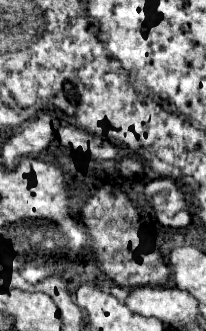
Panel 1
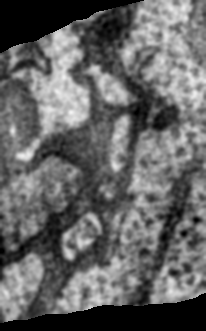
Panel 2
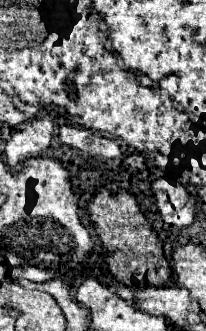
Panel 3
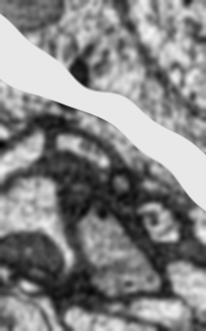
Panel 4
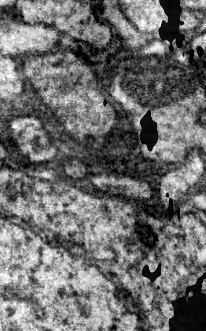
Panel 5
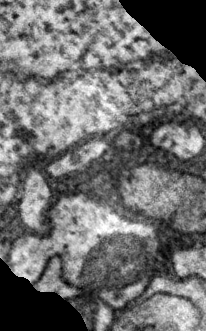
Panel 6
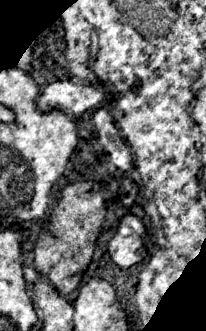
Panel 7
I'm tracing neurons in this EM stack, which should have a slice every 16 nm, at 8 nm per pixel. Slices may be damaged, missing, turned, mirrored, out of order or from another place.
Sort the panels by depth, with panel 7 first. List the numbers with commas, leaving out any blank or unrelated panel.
7, 6, 3, 4, 5, 1, 2

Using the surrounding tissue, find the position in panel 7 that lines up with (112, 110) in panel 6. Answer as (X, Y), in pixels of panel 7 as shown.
(158, 176)

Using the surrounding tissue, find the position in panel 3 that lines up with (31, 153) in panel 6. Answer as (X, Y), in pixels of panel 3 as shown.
(62, 105)

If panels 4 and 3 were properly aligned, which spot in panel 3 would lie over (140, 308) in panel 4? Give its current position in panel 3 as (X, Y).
(145, 300)

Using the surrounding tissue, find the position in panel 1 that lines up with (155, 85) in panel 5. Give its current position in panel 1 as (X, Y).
(40, 238)

